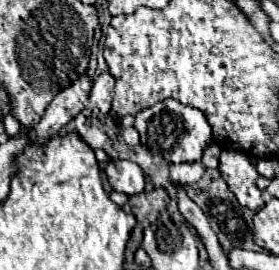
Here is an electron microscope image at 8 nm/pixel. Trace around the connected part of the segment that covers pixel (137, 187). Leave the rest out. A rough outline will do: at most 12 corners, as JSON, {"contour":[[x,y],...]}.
{"contour":[[112,159],[106,177],[114,191],[138,195],[146,185],[136,163]]}

